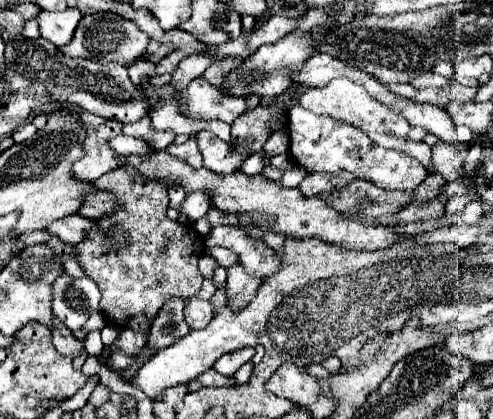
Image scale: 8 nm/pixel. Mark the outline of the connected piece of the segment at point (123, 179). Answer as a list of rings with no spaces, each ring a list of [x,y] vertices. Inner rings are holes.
[[[117,167],[111,173],[99,177],[95,181],[95,187],[113,193],[119,199],[119,209],[111,217],[97,221],[97,227],[89,231],[87,239],[75,245],[75,257],[103,293],[101,313],[105,315],[105,319],[117,327],[149,331],[155,315],[167,299],[191,297],[199,293],[203,277],[197,269],[197,261],[205,253],[205,239],[199,233],[195,233],[195,227],[187,227],[167,219],[167,187],[159,185],[157,181],[143,181],[143,177],[135,177],[135,173],[127,173],[127,169]]]

